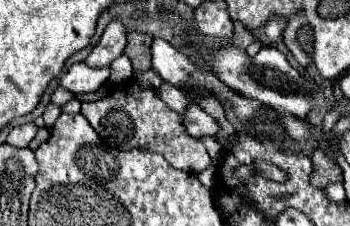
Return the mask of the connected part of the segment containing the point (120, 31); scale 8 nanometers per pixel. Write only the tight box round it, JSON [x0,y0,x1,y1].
[86,21,126,67]

